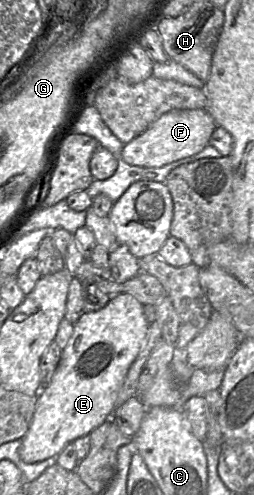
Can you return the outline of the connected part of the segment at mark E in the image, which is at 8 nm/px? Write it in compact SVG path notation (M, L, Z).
M128 293L111 296L100 310L82 313L50 383L38 393L33 418L19 449L23 461L35 463L59 455L68 443L89 435L112 418L118 392L143 346L148 325L143 304Z

